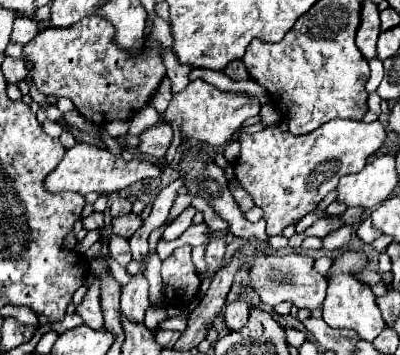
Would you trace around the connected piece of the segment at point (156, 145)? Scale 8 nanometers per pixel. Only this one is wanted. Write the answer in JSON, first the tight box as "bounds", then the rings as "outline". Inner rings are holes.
{"bounds":[139,123,173,159],"outline":[[[161,123],[161,125],[147,129],[139,139],[141,139],[141,145],[139,145],[141,153],[151,155],[155,159],[165,159],[173,141],[173,129],[171,125]]]}

